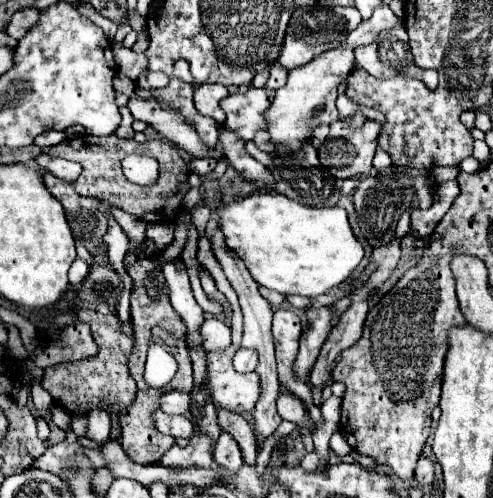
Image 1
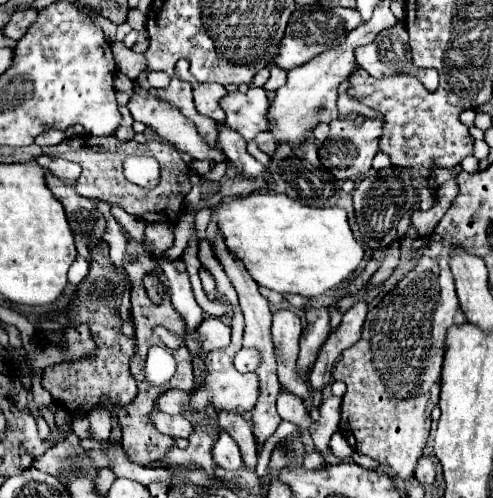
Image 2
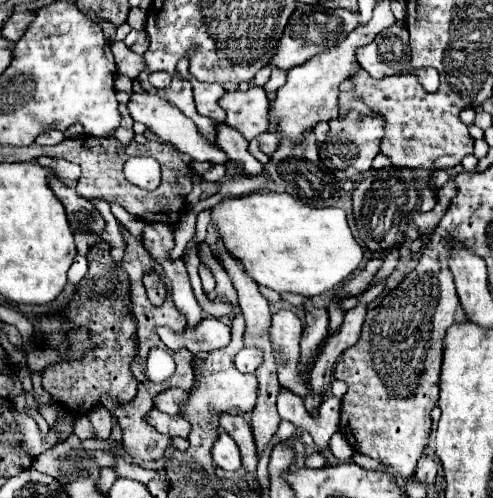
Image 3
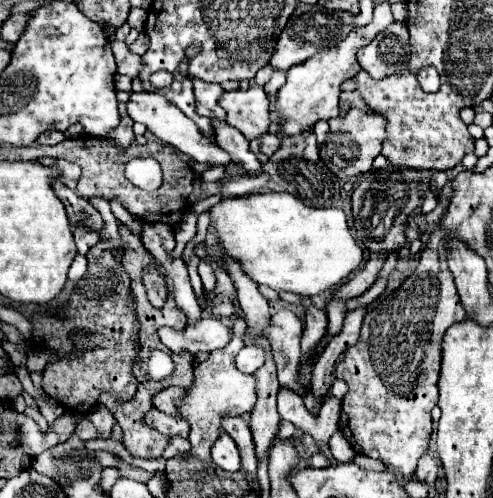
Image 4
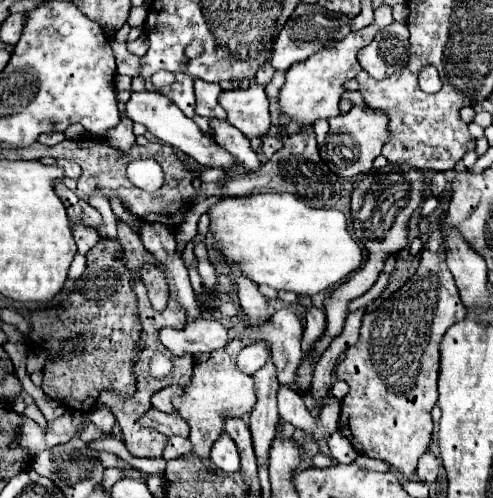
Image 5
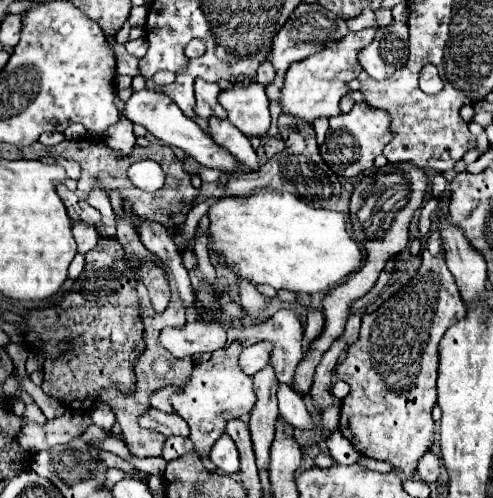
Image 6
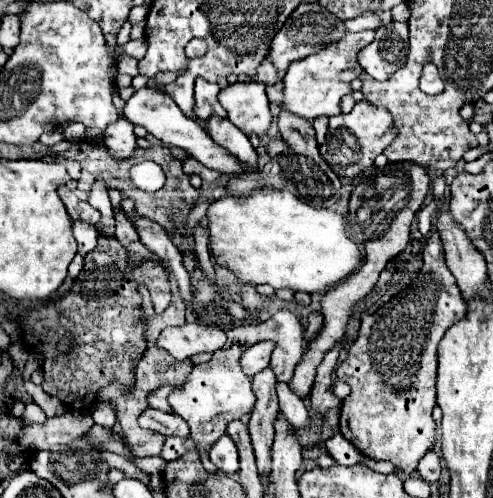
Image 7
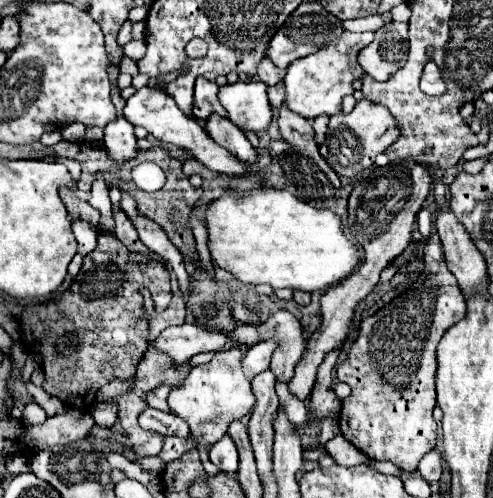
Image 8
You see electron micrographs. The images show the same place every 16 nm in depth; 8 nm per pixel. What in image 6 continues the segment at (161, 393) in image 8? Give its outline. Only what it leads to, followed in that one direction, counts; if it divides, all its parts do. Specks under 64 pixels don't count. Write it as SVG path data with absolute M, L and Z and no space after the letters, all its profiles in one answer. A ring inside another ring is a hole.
M164 386L160 390L156 390L152 396L150 396L150 406L156 408L156 410L162 410L162 412L172 412L172 406L168 402L170 394L174 392L174 386Z

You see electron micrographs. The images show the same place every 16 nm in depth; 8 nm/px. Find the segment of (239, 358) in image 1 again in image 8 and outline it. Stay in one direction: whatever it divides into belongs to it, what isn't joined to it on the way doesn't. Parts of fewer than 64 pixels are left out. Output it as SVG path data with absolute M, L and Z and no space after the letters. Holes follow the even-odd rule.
M264 340L264 342L256 344L254 348L250 348L246 352L246 356L242 358L244 374L248 378L254 378L256 374L268 370L270 368L270 358L272 358L274 350L276 350L276 340Z

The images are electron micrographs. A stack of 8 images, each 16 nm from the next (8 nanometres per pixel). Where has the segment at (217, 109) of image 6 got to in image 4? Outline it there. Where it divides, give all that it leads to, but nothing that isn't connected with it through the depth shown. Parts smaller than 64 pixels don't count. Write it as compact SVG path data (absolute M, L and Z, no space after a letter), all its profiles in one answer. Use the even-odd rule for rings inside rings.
M192 79L194 94L196 94L196 112L206 118L218 118L224 120L224 110L218 104L218 98L222 96L220 84L208 84L202 80Z

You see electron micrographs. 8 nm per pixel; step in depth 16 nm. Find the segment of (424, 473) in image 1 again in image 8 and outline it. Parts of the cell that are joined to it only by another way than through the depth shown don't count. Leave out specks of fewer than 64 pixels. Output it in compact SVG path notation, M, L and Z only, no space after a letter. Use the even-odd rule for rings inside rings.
M436 450L428 452L418 464L418 472L428 482L440 480L440 476L442 476L442 456L440 456L440 452L436 452Z

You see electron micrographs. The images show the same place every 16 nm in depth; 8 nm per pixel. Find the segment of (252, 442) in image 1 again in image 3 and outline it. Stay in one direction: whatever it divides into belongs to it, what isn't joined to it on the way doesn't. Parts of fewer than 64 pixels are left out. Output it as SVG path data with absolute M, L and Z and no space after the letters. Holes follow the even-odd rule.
M224 416L220 420L220 426L238 444L240 456L242 456L242 468L254 474L256 472L256 464L258 464L258 456L256 456L256 446L254 446L254 440L252 440L250 424L242 416Z

